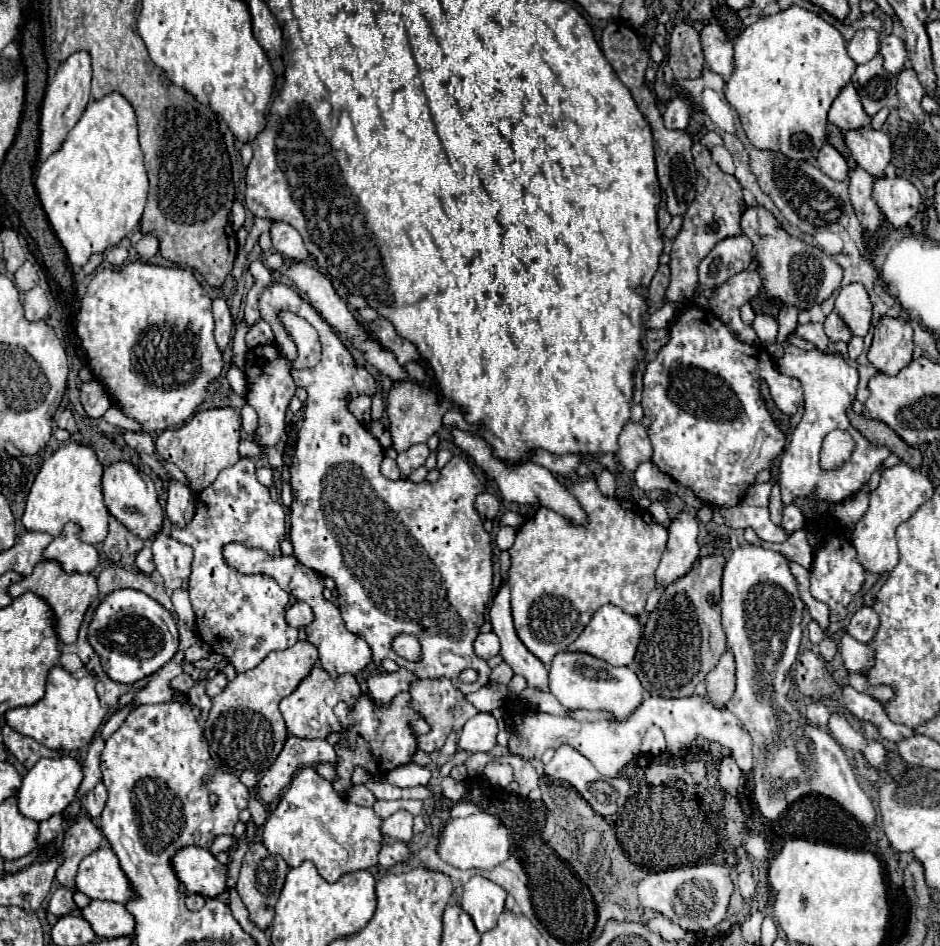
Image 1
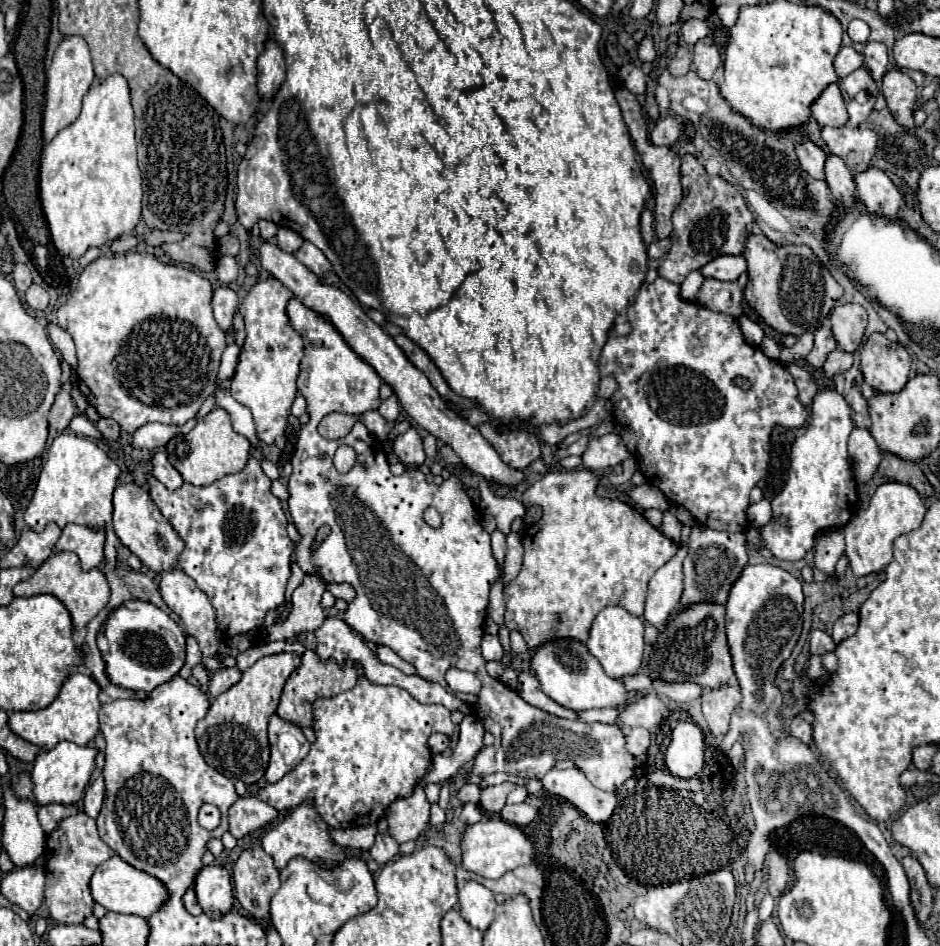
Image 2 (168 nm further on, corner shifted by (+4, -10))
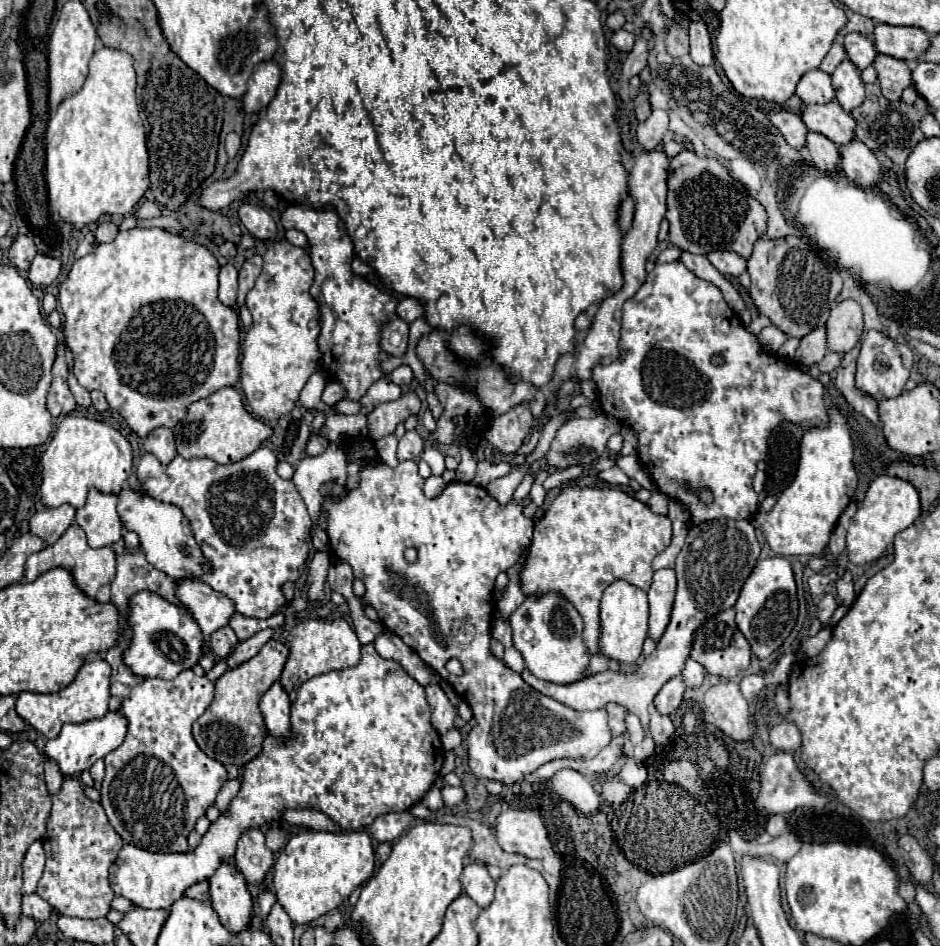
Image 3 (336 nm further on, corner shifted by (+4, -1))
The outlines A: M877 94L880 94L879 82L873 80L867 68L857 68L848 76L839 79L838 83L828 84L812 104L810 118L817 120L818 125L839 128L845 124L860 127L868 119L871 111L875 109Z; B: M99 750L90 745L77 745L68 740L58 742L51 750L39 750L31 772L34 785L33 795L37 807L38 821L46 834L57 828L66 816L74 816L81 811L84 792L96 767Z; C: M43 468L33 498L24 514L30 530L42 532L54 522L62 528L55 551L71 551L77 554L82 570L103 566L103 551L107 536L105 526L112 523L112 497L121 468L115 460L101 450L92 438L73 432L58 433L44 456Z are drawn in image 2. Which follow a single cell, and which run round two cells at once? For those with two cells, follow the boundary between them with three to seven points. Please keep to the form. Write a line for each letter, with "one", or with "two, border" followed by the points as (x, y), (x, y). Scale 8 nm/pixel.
A: two, border (838, 83), (838, 89), (844, 99), (848, 123)
B: two, border (78, 805), (52, 802), (38, 807)
C: two, border (104, 527), (94, 528), (89, 525), (69, 522), (62, 528)

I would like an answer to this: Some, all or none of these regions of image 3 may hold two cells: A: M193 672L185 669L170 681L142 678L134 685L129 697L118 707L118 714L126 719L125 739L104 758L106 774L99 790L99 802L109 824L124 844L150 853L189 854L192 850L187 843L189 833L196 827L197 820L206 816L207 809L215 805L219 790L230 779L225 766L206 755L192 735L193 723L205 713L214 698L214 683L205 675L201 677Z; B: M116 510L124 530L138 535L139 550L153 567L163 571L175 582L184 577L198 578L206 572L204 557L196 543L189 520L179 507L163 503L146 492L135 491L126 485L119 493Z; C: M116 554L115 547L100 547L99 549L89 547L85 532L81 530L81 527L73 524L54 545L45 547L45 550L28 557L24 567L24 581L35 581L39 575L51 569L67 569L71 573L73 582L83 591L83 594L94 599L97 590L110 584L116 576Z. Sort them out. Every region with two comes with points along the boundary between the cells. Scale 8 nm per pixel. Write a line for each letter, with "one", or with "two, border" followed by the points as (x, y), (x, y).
A: one
B: one
C: one

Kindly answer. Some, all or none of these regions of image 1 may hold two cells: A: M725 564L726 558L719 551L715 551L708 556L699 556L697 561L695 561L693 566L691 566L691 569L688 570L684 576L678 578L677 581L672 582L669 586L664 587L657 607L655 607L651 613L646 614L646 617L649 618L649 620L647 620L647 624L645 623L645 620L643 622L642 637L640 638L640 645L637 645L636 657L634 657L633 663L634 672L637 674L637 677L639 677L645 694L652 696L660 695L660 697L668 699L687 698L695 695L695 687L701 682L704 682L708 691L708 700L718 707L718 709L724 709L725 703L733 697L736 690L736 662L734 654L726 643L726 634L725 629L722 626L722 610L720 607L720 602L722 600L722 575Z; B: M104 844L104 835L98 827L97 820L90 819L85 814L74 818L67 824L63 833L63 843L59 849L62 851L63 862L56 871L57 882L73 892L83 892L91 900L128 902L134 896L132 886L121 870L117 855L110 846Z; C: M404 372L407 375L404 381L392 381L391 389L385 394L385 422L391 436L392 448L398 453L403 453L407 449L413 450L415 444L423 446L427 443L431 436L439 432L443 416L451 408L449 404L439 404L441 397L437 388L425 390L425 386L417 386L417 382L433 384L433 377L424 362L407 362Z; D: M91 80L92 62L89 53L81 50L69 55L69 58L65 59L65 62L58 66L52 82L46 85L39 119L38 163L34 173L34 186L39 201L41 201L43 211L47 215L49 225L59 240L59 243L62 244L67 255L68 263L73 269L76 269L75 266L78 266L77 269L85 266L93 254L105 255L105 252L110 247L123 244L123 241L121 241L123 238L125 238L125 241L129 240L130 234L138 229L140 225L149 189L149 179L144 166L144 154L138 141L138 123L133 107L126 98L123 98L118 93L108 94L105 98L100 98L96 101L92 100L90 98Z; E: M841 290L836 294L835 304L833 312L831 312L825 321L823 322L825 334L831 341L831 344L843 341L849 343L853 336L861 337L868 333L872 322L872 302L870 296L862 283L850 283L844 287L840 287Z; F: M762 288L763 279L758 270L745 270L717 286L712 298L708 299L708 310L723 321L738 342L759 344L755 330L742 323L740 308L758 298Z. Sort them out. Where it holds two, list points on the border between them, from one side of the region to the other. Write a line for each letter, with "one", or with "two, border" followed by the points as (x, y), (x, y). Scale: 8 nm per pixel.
A: two, border (727, 646), (704, 677), (704, 681)
B: two, border (104, 845), (89, 853), (78, 864), (73, 878), (76, 889)
C: one
D: two, border (91, 99), (74, 126), (65, 135), (60, 148), (37, 165)
E: two, border (834, 309), (844, 322), (853, 335)
F: one

